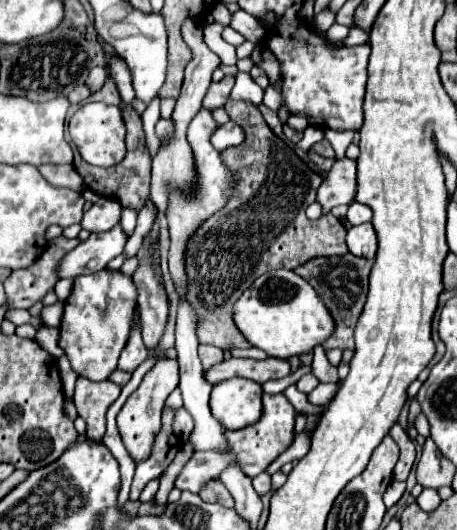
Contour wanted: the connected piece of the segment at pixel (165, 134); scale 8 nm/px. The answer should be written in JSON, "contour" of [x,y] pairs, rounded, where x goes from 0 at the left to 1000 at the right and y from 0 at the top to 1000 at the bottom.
{"contour":[[[346,225],[346,232],[341,232],[341,255],[346,255],[346,262],[359,270],[359,266],[368,266],[368,258],[376,258],[376,225]]]}

